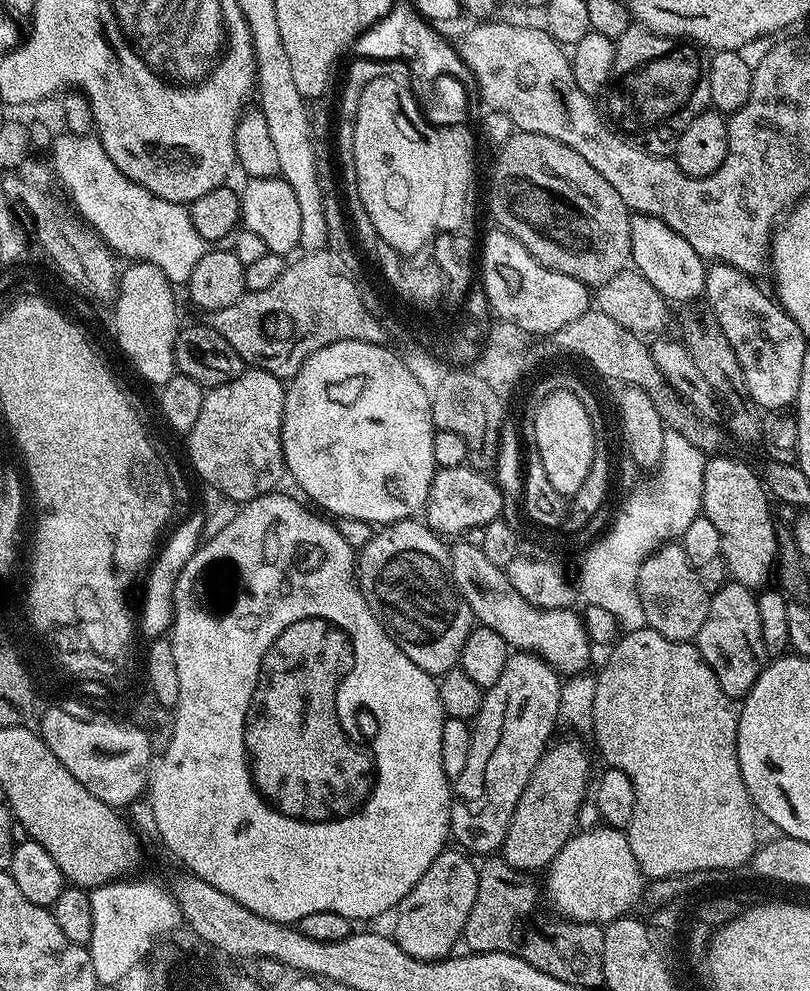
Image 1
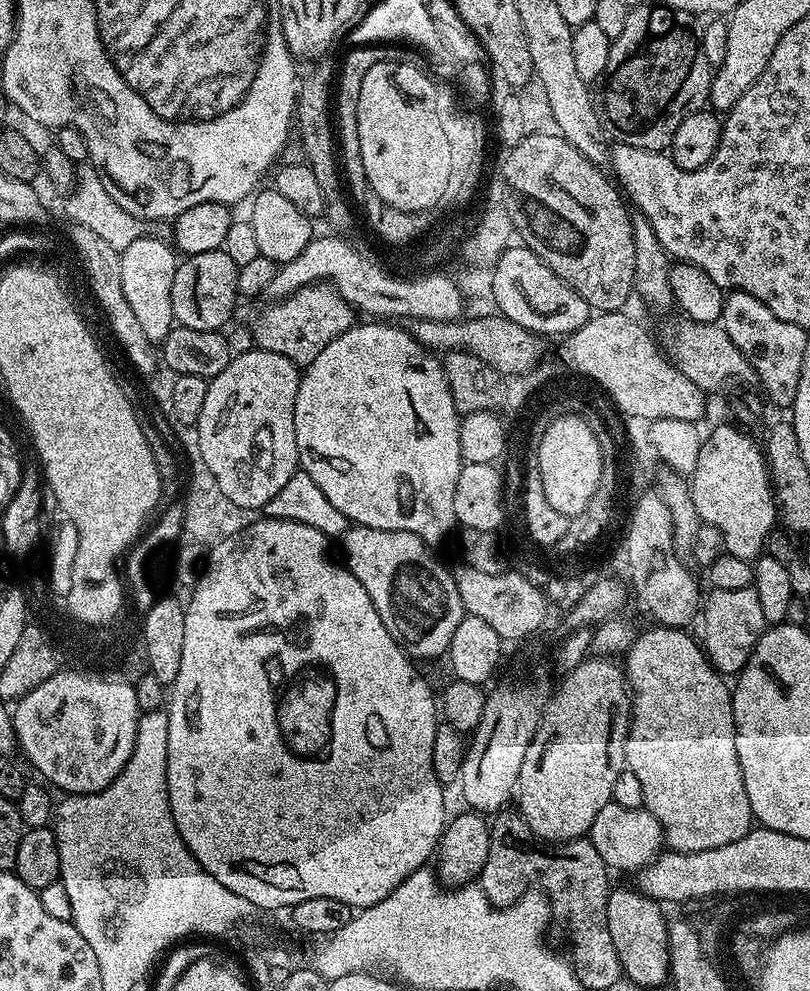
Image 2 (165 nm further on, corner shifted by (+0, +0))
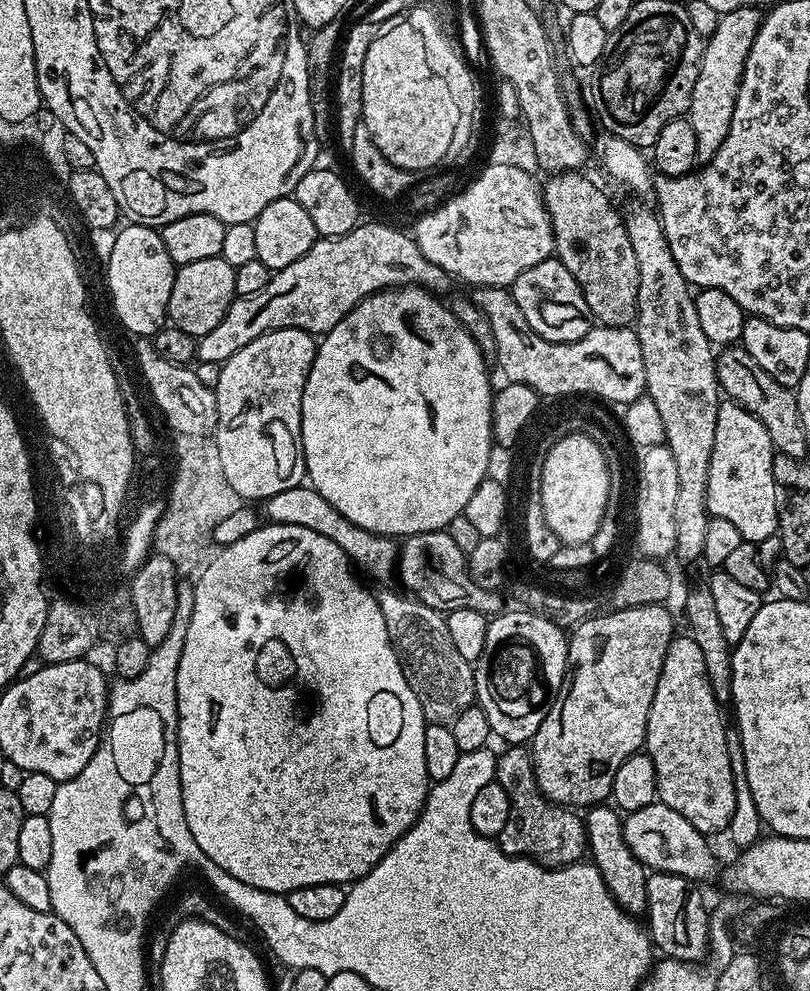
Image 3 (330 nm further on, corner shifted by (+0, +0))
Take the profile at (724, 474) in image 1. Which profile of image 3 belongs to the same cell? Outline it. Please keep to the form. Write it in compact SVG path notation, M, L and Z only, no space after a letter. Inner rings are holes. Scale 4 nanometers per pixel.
M721 402L718 406L718 423L714 426L714 450L710 454L710 474L706 478L706 506L709 517L726 518L738 530L741 541L760 545L766 538L777 535L778 506L774 498L774 474L772 473L772 457L774 449L770 434L766 434L766 426L758 422L750 410L741 404Z

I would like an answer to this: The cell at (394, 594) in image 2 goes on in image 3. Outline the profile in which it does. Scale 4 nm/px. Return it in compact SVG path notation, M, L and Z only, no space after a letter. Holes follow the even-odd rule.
M311 486L291 488L282 490L282 494L274 494L269 500L263 501L262 516L265 521L274 524L306 526L318 534L326 534L326 538L338 542L338 546L348 553L349 561L361 573L364 571L366 575L373 576L376 580L386 579L391 572L393 575L397 567L398 544L395 539L380 536L377 532L352 524L345 516L338 514L338 510L334 510L334 506L330 506L330 502L326 502L326 498L322 498L322 494L318 494Z

